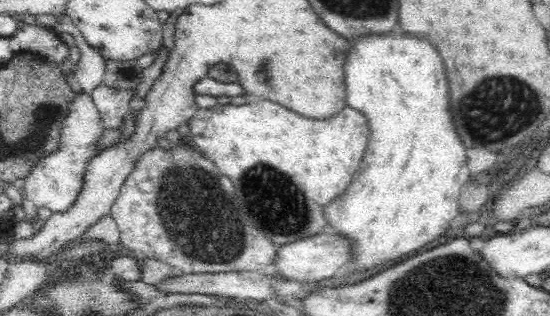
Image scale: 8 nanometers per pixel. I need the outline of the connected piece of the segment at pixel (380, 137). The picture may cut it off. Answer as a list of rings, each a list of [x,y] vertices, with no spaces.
[[[391,31],[385,38],[363,38],[361,42],[354,43],[354,49],[351,49],[350,56],[347,57],[345,64],[345,84],[346,84],[346,104],[361,110],[366,115],[370,136],[367,142],[367,148],[363,154],[363,158],[359,164],[357,172],[353,175],[352,182],[349,187],[339,196],[336,196],[327,202],[321,208],[323,215],[323,226],[328,232],[307,236],[289,244],[275,246],[275,258],[270,267],[270,271],[283,282],[299,282],[299,284],[315,284],[319,280],[328,280],[333,275],[338,274],[341,270],[349,268],[349,274],[363,274],[369,272],[373,268],[377,268],[379,264],[385,262],[395,262],[415,250],[423,250],[426,244],[439,240],[441,236],[447,234],[451,220],[458,215],[460,191],[465,182],[468,182],[468,162],[467,149],[459,139],[457,131],[451,122],[451,115],[448,109],[449,90],[447,90],[447,80],[445,80],[445,70],[443,70],[443,62],[439,58],[439,54],[435,54],[435,48],[431,48],[429,42],[409,38],[405,34],[395,34]]]

